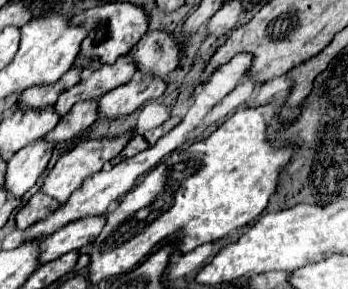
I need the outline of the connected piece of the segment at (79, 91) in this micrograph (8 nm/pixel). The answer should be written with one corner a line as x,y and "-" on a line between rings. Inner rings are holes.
123,55
113,65
103,65
101,69
93,71
89,79
83,79
69,91
63,91
55,109
59,111
59,115
65,115
79,99
99,99
107,91
127,83
135,75
135,71
137,67
131,55

